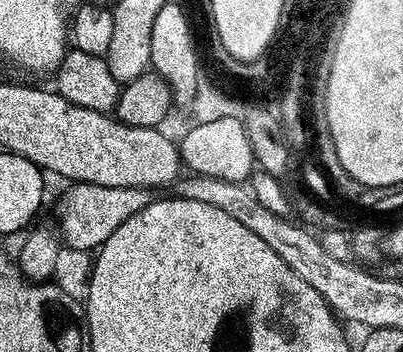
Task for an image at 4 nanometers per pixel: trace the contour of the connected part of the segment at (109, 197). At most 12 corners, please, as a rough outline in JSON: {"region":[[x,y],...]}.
{"region":[[73,182],[57,204],[60,239],[92,253],[154,189]]}

